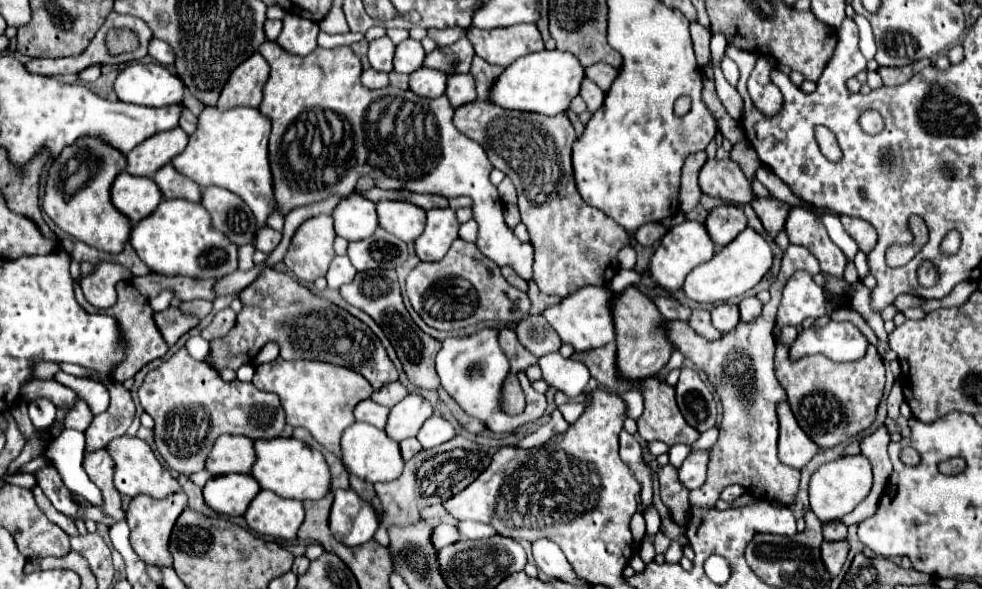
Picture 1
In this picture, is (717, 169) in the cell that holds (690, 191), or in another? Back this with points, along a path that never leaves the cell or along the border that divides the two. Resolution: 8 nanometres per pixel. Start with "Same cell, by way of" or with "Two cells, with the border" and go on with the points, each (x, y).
Two cells, with the border (703, 193), (702, 190), (700, 190), (699, 173), (702, 169), (702, 166), (704, 166), (707, 160)

